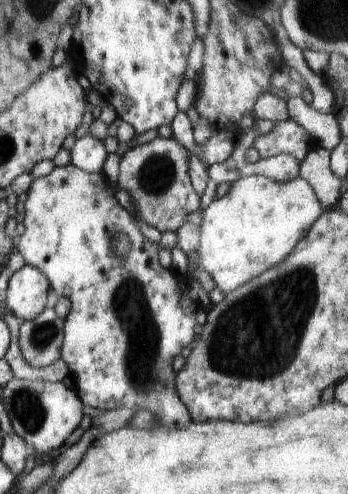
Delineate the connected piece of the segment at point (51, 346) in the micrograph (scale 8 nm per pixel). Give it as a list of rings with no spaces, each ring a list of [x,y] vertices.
[[[44,308],[33,320],[22,322],[20,326],[20,351],[27,363],[34,367],[42,367],[59,359],[63,346],[63,320],[52,308]]]

